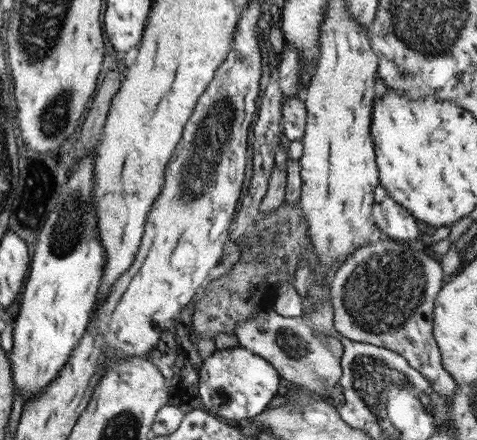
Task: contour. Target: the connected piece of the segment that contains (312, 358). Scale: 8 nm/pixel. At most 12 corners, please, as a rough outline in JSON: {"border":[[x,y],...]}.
{"border":[[273,308],[236,324],[239,346],[319,399],[341,376],[337,337]]}

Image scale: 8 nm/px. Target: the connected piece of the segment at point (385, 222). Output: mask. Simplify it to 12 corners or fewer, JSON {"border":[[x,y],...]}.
{"border":[[381,186],[370,211],[381,237],[420,240],[416,218]]}

